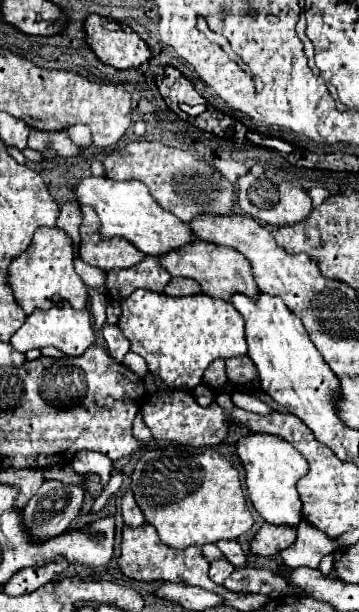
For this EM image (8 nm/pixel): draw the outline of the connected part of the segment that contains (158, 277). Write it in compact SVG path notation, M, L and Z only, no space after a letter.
M144 256L142 262L138 262L132 268L120 268L108 272L108 296L112 300L124 300L138 288L148 288L154 292L162 292L164 286L170 282L170 274L160 266L156 258Z

